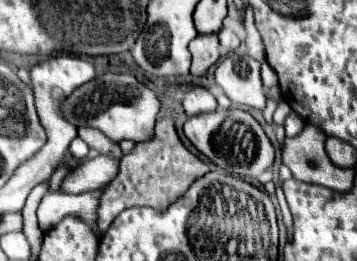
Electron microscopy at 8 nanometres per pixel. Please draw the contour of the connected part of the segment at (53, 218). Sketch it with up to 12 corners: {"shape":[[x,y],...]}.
{"shape":[[103,187],[79,195],[47,193],[37,209],[43,229],[73,215],[97,227]]}

